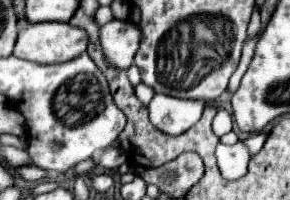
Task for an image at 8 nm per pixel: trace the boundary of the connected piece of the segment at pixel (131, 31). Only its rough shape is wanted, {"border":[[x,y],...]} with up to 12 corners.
{"border":[[131,20],[101,26],[103,54],[127,70],[141,44]]}

